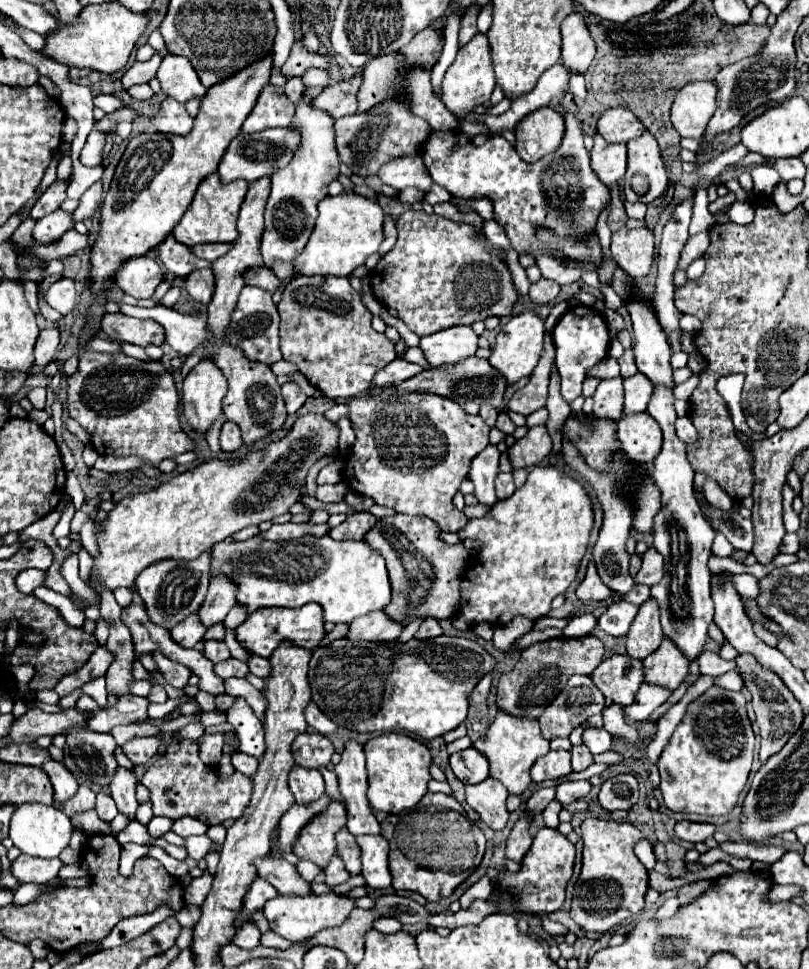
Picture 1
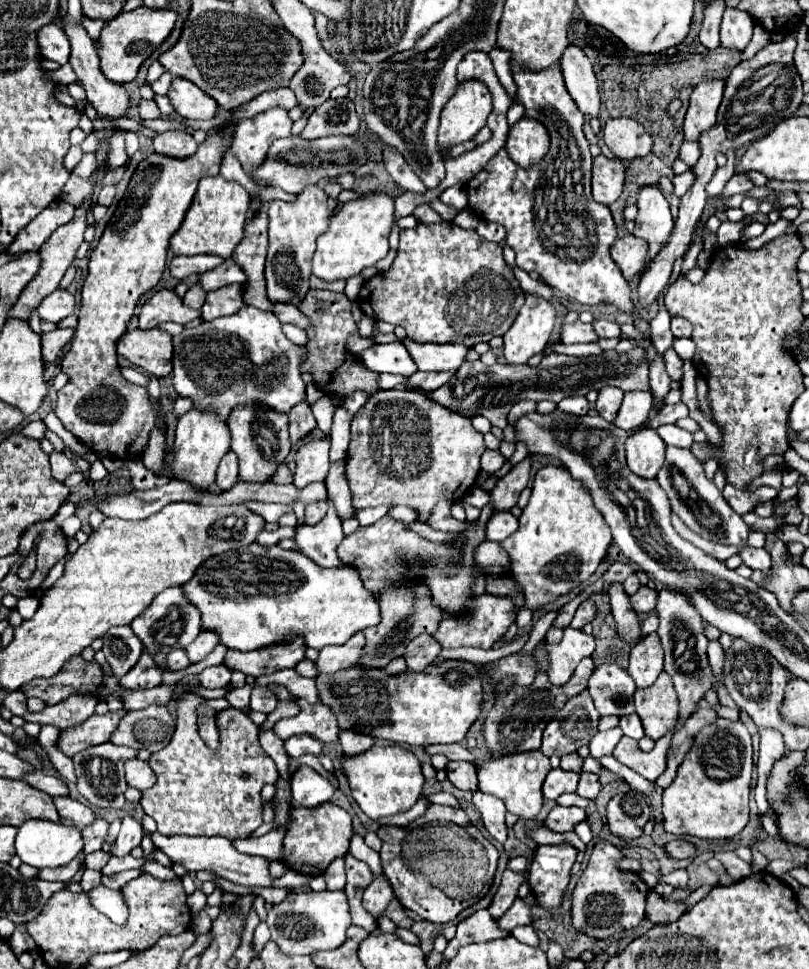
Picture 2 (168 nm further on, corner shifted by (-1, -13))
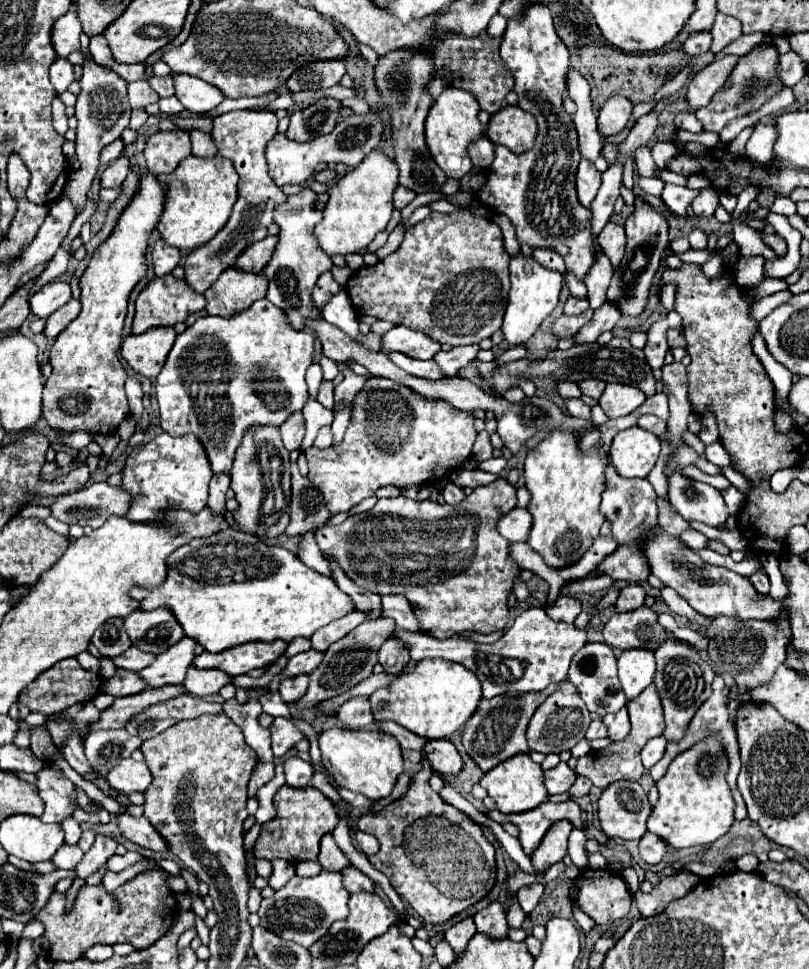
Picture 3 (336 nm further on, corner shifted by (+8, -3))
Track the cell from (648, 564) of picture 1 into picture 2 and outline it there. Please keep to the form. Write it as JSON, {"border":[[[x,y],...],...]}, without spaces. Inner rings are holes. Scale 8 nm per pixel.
{"border":[[[644,585],[630,597],[630,601],[632,601],[632,607],[636,613],[652,613],[656,607],[656,601],[658,601],[658,591]]]}

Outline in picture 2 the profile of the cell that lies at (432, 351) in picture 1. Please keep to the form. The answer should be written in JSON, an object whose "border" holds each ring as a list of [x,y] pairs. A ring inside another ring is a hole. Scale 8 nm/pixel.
{"border":[[[410,339],[404,341],[410,357],[418,365],[420,371],[458,371],[458,367],[466,361],[468,347],[460,343],[446,343],[446,345],[432,345],[432,343],[414,343]]]}

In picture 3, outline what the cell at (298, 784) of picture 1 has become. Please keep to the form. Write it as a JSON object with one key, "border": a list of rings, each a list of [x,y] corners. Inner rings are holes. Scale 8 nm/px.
{"border":[[[287,757],[285,759],[285,777],[287,777],[287,785],[291,787],[307,787],[309,779],[313,775],[313,767],[311,763],[299,759],[299,757]]]}

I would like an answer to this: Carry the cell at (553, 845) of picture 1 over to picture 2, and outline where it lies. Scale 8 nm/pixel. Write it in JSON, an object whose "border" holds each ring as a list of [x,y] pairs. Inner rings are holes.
{"border":[[[570,843],[540,845],[528,871],[528,883],[542,909],[558,911],[564,899],[564,889],[570,881],[570,869],[578,849]]]}

